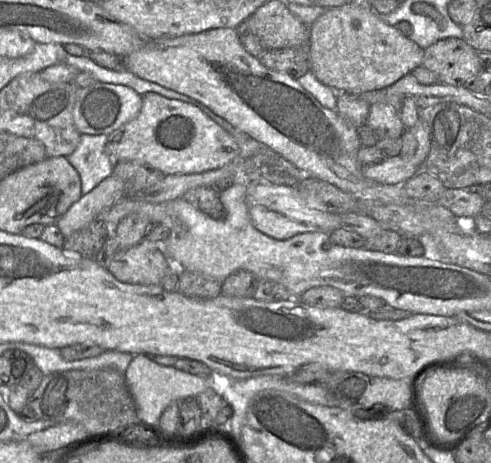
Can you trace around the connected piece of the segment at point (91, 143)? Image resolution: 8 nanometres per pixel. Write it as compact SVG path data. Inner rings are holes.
M83 134L75 151L66 157L81 179L82 194L114 174L114 162L106 154L106 135Z

